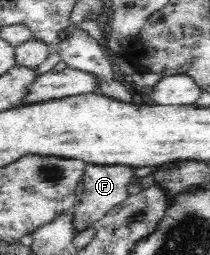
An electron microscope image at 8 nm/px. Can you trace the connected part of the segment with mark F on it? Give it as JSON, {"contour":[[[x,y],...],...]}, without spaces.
{"contour":[[[88,163],[82,177],[84,187],[82,201],[75,209],[77,231],[86,229],[95,220],[101,219],[112,207],[127,199],[129,185],[137,180],[135,173],[137,173],[137,166],[133,165]]]}

